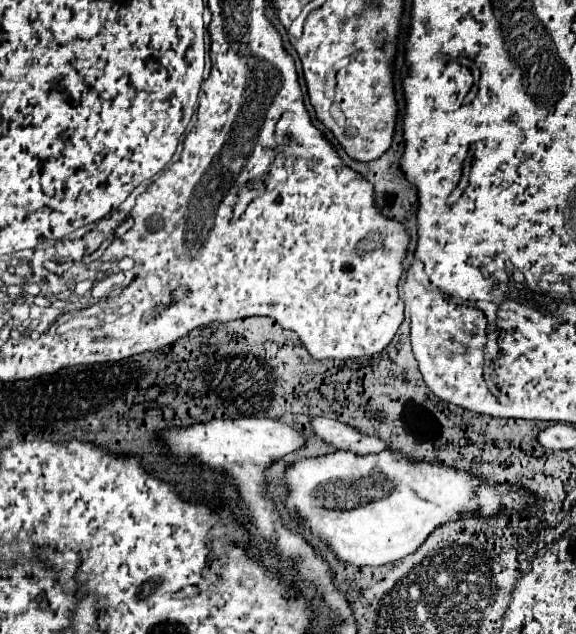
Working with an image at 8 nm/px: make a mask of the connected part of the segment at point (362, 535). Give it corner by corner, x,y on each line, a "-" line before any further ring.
383,450
379,454
355,456
351,452
331,452
315,458
301,458
285,468
283,484
287,494
283,496
283,506
297,516
299,526
309,534
325,542
331,552
343,562
353,566
383,566
413,554
421,542
435,530
435,526
457,520
463,512
477,512
481,516
499,514
503,508
521,510
533,504
533,496
515,492
503,484
483,486
477,476
463,470
447,468
439,462
411,462
401,454

